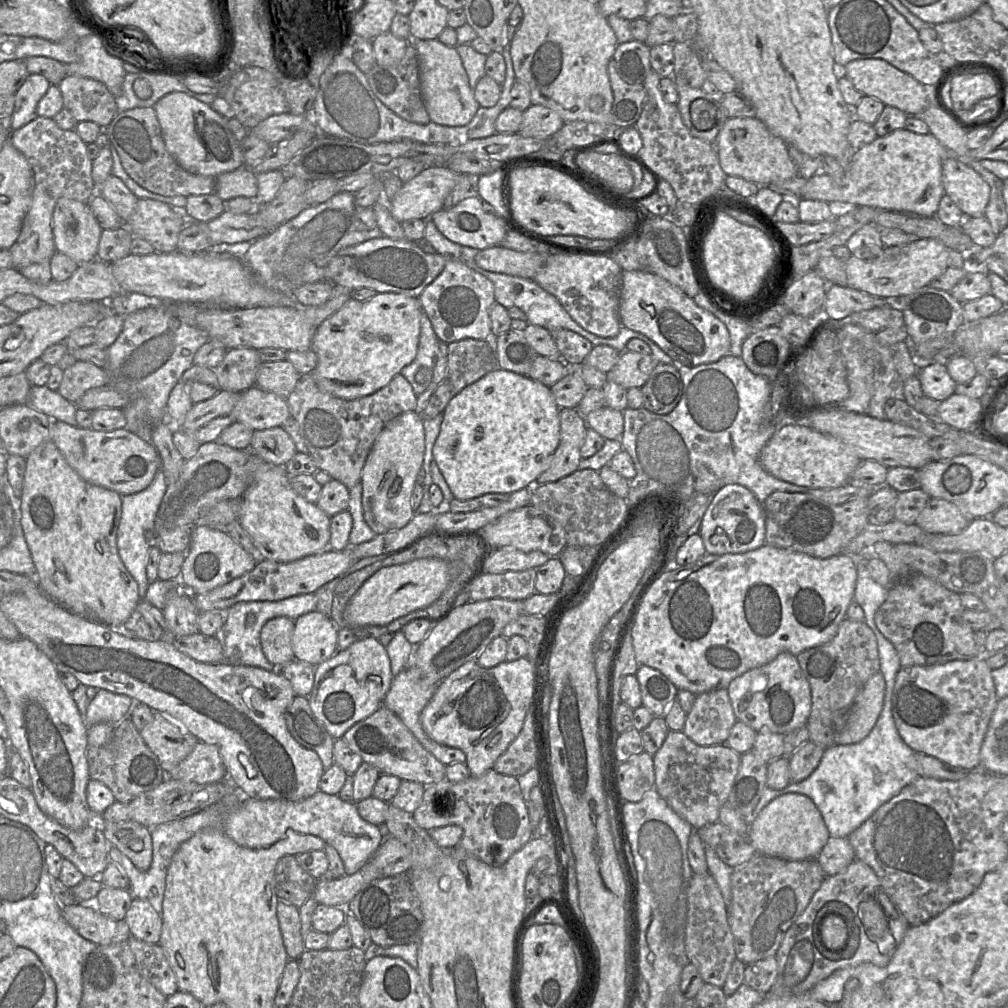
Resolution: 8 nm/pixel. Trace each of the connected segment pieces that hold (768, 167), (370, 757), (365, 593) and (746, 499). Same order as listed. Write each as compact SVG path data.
M728 118L721 128L715 142L720 166L726 176L736 176L759 186L784 182L797 175L788 144L773 135L767 126L758 118Z
M383 705L350 727L342 738L364 762L376 767L381 773L424 785L437 783L446 778L446 765L424 748L401 719Z
M422 558L408 563L384 567L372 575L354 594L344 611L350 625L386 626L412 611L436 601L453 580L453 566L437 558Z
M728 484L712 497L699 528L707 554L743 553L765 544L766 519L763 504L746 487Z

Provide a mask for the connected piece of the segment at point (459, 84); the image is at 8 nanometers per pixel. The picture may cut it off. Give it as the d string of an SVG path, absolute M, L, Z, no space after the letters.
M438 39L413 40L418 54L420 91L430 121L449 127L467 125L475 116L480 105L474 97L474 90L469 85L468 75L456 47L446 46Z

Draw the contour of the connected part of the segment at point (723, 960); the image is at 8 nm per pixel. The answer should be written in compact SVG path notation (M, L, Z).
M693 874L687 890L685 952L705 983L722 987L736 959L734 938L727 920L726 904L712 875Z

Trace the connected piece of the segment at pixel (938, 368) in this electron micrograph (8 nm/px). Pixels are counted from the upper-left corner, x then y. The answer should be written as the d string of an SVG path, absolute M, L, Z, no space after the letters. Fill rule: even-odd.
M945 361L919 362L917 377L928 398L941 402L955 393L957 384L949 375Z

